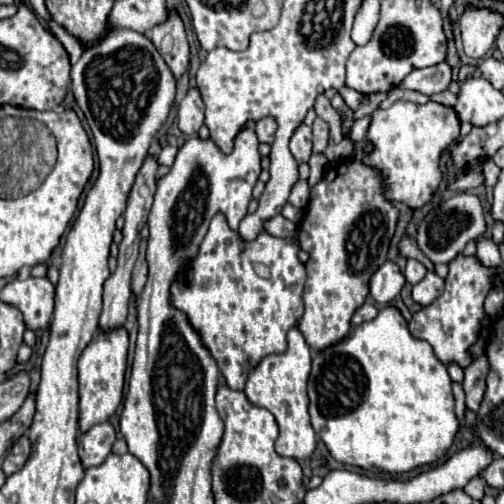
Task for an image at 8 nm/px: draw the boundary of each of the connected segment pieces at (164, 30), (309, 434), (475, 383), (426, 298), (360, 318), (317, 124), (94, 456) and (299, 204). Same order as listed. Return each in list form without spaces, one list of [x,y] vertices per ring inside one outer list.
[[[169,12],[169,20],[159,24],[151,32],[151,42],[155,44],[157,52],[167,62],[169,70],[175,78],[183,76],[189,66],[189,44],[185,38],[185,28],[181,18],[175,12]]]
[[[291,328],[287,332],[287,350],[283,354],[269,354],[265,356],[259,366],[249,374],[245,384],[245,394],[251,404],[267,408],[277,424],[279,424],[279,438],[275,442],[275,450],[279,456],[305,460],[315,452],[317,438],[309,418],[309,398],[307,398],[307,378],[311,372],[311,350],[299,332],[299,328]]]
[[[481,354],[479,358],[475,358],[475,362],[471,366],[465,368],[465,380],[463,380],[463,390],[467,396],[467,408],[471,412],[479,410],[479,404],[483,400],[483,392],[487,388],[487,372],[489,372],[489,364],[487,364],[487,354]]]
[[[427,272],[427,276],[425,276],[419,284],[413,286],[413,294],[411,294],[411,296],[413,296],[413,300],[419,302],[421,306],[427,306],[427,304],[431,304],[435,298],[441,296],[443,286],[445,286],[443,278],[439,278],[435,272]]]
[[[365,302],[361,308],[357,308],[357,312],[355,312],[355,316],[353,316],[353,326],[359,326],[361,322],[365,322],[365,320],[373,320],[375,316],[377,316],[377,308],[373,306],[373,302]]]
[[[315,118],[315,122],[313,122],[313,150],[315,150],[315,154],[319,154],[327,148],[327,140],[329,140],[329,124],[321,118]]]
[[[111,422],[95,424],[87,434],[81,434],[77,440],[79,446],[79,458],[85,468],[99,466],[105,462],[105,458],[111,454],[111,446],[115,442],[115,428]]]
[[[299,180],[295,186],[293,186],[293,190],[291,190],[291,196],[289,196],[289,204],[293,204],[295,208],[305,208],[307,204],[309,204],[309,186],[307,186],[307,182],[305,180]]]

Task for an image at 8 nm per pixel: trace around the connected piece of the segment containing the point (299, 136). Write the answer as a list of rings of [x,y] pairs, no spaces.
[[[301,124],[295,130],[295,134],[293,134],[291,142],[289,142],[289,148],[291,148],[291,154],[297,160],[297,164],[307,162],[309,156],[311,156],[311,128]]]

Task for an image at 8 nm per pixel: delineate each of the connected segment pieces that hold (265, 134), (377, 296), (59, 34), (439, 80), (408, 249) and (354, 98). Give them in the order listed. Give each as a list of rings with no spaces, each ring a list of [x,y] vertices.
[[[263,118],[255,124],[255,134],[259,138],[259,142],[265,142],[265,144],[271,144],[273,142],[273,136],[275,136],[275,122],[273,118]]]
[[[387,260],[373,276],[371,276],[371,282],[369,282],[369,288],[371,288],[371,298],[375,302],[381,302],[381,304],[387,304],[391,302],[403,288],[405,284],[405,276],[403,272],[399,270],[399,266],[391,260]]]
[[[47,20],[47,26],[49,26],[49,30],[55,34],[55,38],[63,44],[63,48],[67,50],[71,64],[75,64],[75,62],[79,60],[79,56],[83,54],[83,44],[81,44],[77,38],[73,38],[73,36],[71,36],[63,26],[59,26],[57,22]]]
[[[441,62],[441,64],[429,66],[429,68],[421,68],[421,70],[411,72],[399,84],[399,88],[417,90],[417,92],[431,96],[431,94],[439,94],[439,92],[447,90],[449,82],[451,82],[451,68],[449,68],[447,62]]]
[[[403,236],[399,244],[403,244],[403,256],[405,258],[415,258],[415,260],[423,262],[427,266],[427,270],[433,270],[431,260],[427,260],[427,256],[423,256],[423,252],[419,252],[419,246],[415,244],[415,236]]]
[[[343,86],[343,88],[339,90],[339,94],[341,94],[341,98],[345,100],[345,104],[347,104],[351,110],[359,108],[359,100],[361,100],[361,94],[359,94],[359,92],[355,92],[355,90]]]

